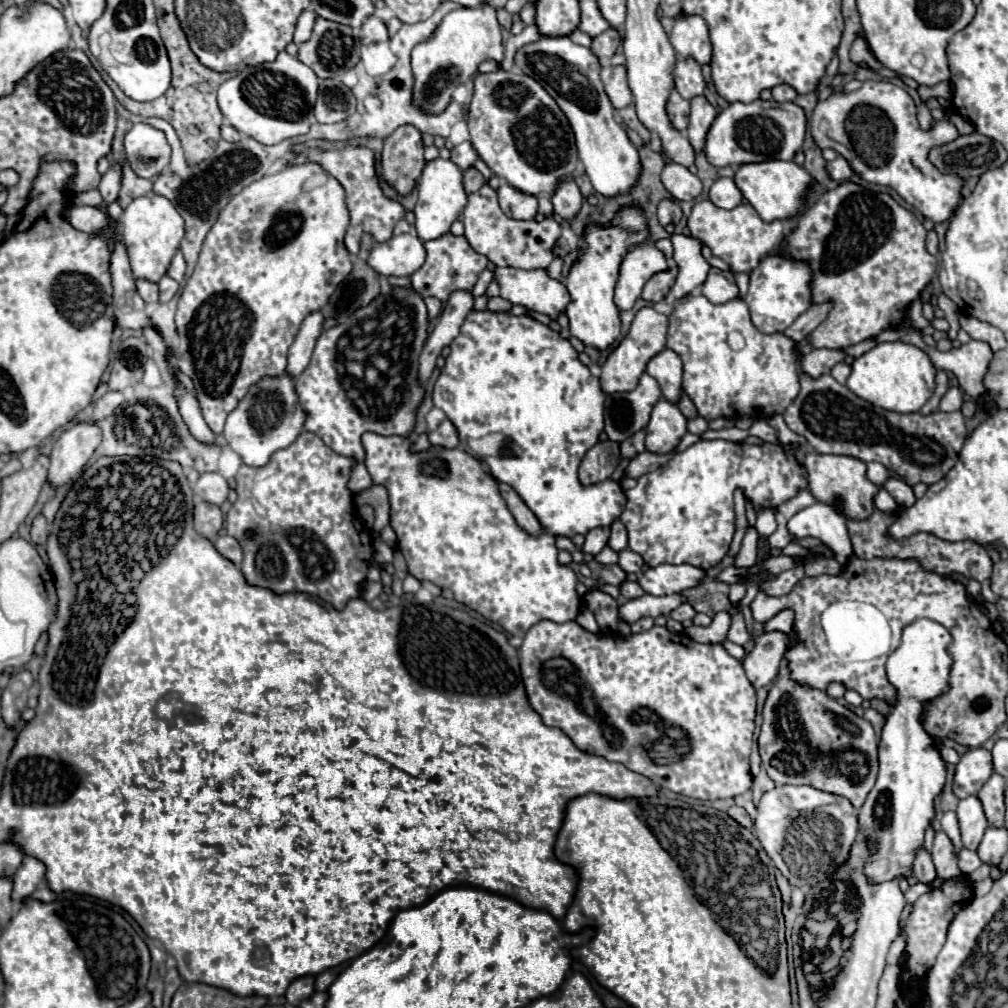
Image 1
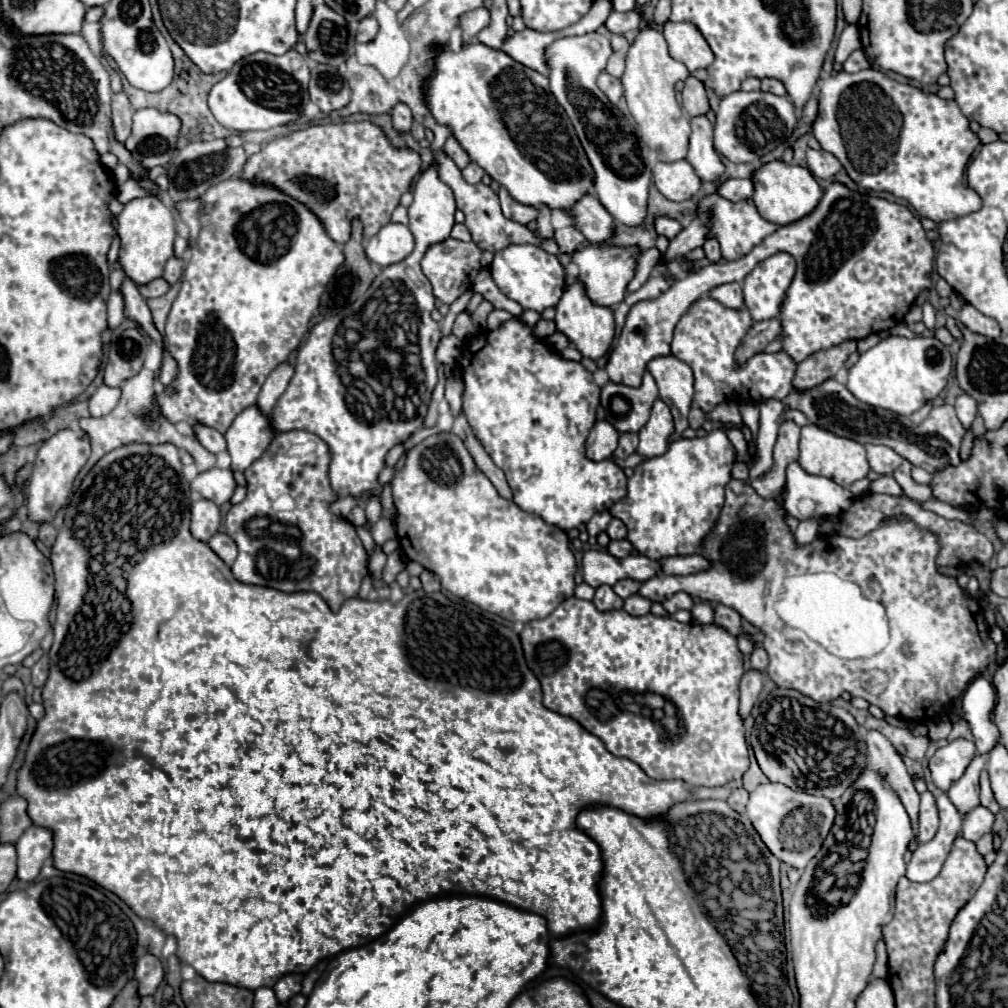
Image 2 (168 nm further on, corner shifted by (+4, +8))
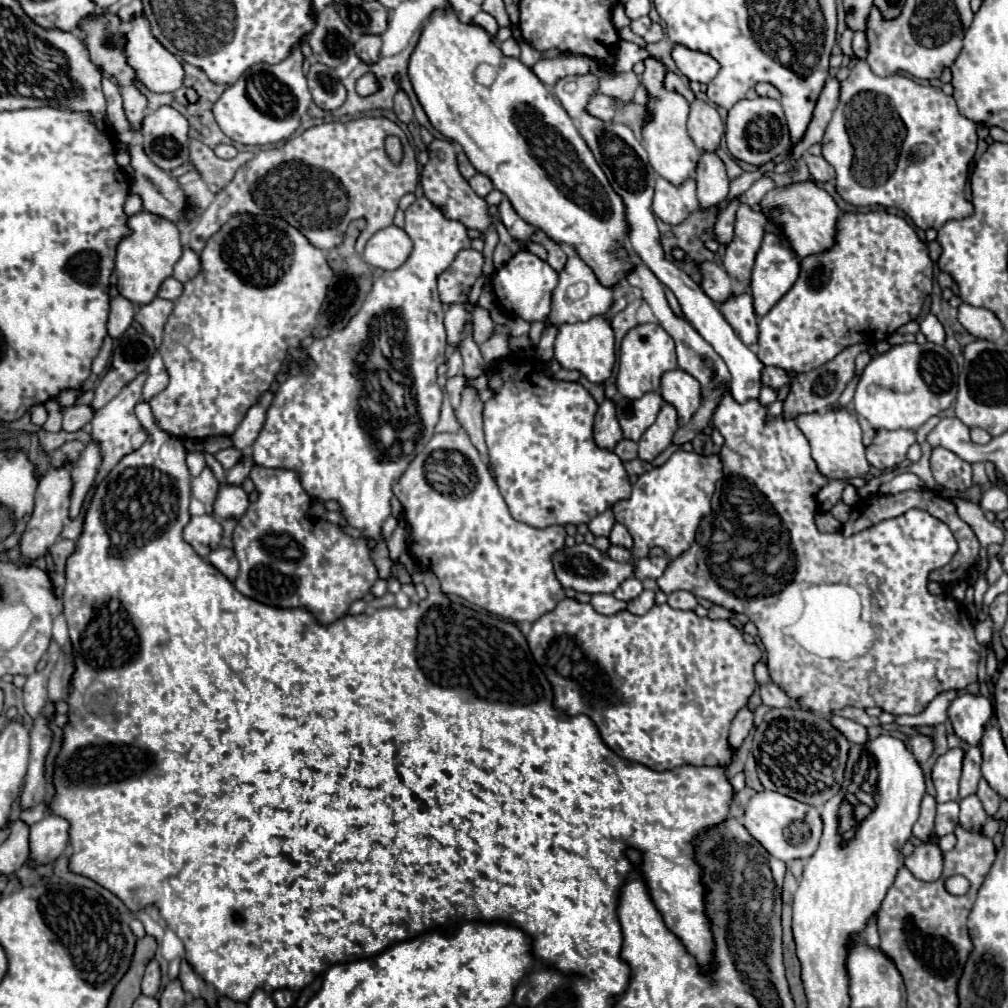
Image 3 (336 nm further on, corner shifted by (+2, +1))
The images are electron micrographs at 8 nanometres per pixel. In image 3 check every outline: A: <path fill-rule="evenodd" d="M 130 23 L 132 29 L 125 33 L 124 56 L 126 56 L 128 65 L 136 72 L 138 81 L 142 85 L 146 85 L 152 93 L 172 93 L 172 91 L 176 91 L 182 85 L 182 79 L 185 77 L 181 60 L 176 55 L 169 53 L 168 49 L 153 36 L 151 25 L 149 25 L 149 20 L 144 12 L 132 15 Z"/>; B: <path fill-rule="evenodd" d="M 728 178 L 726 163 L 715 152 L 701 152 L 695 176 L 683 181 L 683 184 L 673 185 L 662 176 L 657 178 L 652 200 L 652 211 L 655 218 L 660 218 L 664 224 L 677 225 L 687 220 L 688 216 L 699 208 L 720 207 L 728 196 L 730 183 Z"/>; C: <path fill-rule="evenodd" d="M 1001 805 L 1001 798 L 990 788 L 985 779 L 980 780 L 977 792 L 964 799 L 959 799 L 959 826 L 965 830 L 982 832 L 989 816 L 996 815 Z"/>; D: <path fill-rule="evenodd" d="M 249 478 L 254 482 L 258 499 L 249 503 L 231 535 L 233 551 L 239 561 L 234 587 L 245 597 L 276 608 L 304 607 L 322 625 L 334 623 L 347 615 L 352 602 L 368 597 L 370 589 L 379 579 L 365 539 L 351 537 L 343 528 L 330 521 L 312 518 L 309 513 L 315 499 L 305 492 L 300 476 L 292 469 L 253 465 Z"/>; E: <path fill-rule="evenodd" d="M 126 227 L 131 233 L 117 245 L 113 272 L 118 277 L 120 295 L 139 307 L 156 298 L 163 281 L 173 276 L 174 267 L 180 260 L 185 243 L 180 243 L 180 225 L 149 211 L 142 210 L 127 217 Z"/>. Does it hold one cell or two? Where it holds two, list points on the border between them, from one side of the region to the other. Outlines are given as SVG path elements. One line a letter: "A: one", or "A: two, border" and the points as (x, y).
A: one
B: two, border (694, 177), (697, 201), (701, 207)
C: two, border (974, 794), (981, 805), (988, 816)
D: one
E: one

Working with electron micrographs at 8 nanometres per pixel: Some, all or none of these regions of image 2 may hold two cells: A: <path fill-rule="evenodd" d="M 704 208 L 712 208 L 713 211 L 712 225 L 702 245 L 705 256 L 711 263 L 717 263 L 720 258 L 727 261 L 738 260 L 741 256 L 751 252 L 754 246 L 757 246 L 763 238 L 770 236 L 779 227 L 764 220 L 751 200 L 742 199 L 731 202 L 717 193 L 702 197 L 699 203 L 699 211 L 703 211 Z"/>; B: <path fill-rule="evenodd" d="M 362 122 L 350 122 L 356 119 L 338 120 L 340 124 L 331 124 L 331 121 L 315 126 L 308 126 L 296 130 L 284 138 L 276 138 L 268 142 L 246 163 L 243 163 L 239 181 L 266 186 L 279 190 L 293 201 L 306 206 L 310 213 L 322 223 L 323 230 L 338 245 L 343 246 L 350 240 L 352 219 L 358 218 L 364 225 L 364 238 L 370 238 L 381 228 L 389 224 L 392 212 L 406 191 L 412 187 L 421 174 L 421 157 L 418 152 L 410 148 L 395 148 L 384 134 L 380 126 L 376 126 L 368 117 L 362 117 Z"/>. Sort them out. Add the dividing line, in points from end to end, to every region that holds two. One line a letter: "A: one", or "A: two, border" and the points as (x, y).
A: two, border (707, 237), (713, 236), (717, 240), (722, 257)
B: one

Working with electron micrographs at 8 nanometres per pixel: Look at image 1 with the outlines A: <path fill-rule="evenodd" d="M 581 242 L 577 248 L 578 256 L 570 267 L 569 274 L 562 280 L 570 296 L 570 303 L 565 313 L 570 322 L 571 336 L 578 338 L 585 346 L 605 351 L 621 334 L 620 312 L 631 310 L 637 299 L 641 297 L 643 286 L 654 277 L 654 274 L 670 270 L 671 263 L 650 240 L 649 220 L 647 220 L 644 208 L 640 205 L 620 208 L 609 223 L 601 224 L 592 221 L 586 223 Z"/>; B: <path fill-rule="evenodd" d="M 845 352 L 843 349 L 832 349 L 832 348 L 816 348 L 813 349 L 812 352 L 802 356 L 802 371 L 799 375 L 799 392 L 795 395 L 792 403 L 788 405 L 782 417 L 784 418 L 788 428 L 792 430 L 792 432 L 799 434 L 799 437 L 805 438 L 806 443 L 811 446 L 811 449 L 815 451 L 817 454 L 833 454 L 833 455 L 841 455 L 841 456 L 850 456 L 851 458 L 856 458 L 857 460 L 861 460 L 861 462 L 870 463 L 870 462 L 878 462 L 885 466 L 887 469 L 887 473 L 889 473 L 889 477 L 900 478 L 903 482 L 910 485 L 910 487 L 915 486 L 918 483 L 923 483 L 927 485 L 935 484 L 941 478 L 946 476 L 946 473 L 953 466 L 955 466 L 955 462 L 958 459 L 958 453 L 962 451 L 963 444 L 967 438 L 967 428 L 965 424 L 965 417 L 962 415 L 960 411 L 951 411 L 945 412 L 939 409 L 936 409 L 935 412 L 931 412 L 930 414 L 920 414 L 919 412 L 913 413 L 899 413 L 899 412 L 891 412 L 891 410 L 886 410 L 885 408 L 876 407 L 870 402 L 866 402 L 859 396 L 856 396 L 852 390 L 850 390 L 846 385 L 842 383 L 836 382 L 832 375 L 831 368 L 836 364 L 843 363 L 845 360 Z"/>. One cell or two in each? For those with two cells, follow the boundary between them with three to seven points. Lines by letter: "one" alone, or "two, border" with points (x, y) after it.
A: two, border (652, 245), (636, 245), (621, 260), (612, 296), (615, 305), (620, 311)
B: two, border (802, 371), (805, 370), (814, 377), (822, 373), (828, 373)

